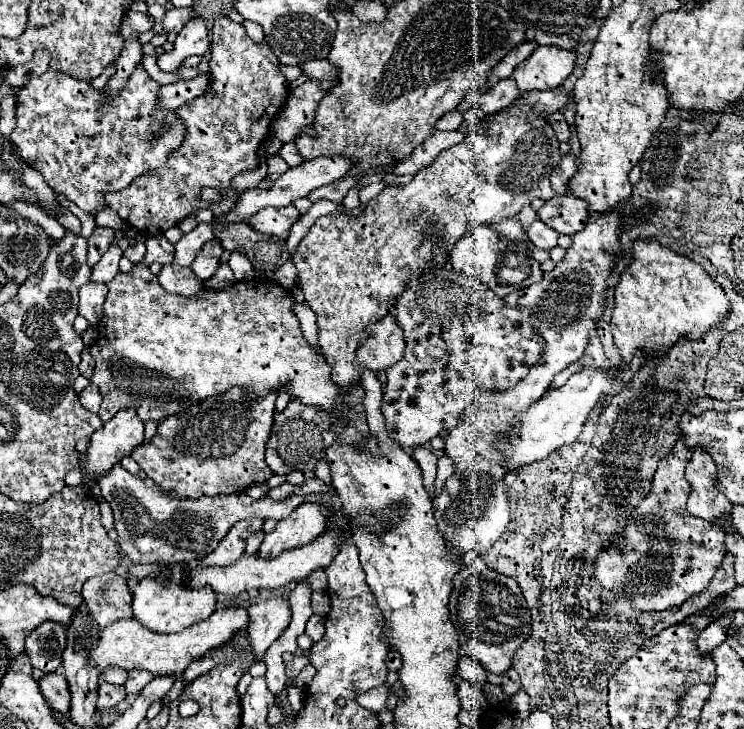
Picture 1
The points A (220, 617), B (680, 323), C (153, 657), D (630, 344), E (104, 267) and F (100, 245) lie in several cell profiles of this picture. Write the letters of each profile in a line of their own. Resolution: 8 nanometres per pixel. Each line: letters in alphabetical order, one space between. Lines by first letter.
A C
B D
E
F

